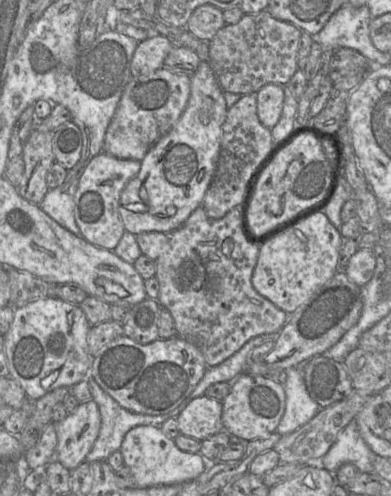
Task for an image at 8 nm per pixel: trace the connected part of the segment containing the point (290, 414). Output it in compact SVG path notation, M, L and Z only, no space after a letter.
M302 365L290 367L285 372L285 411L276 428L276 432L282 436L308 423L321 409L307 391Z

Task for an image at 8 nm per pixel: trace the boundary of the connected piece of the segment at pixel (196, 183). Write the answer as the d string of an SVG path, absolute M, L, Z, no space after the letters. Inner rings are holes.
M201 60L196 72L191 76L190 96L185 110L175 125L158 142L151 147L144 159L138 174L133 177L120 197L119 212L126 231L138 235L144 232L170 232L178 229L192 214L202 206L204 196L214 177L222 139L222 125L227 116L227 105L224 91L220 87L214 71L207 60ZM143 202L147 211L135 213L127 209L130 203Z

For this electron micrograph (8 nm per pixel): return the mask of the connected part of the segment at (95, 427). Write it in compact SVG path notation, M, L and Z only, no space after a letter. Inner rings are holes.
M93 400L80 403L64 420L55 423L57 446L55 457L72 471L85 461L101 427L98 405Z

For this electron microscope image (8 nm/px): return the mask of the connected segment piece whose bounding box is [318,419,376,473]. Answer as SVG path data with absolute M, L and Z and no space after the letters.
M353 419L339 432L335 443L318 463L331 473L336 473L345 463L355 465L360 472L373 473L375 458L375 453L361 437Z

